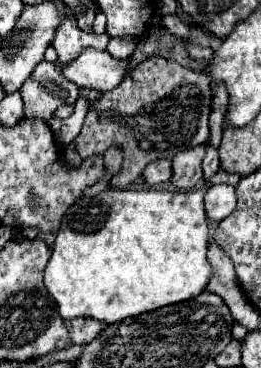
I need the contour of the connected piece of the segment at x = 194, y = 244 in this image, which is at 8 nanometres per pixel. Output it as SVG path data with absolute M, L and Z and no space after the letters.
M205 183L203 189L197 189L193 193L171 193L171 191L153 191L153 189L151 191L123 191L123 189L107 187L105 191L101 191L95 197L77 199L77 203L73 203L61 219L63 223L61 223L61 229L55 237L49 263L45 267L45 287L47 287L49 295L57 301L59 315L63 319L91 317L91 319L99 319L99 321L105 321L105 323L119 323L127 317L141 315L141 313L147 313L147 311L155 311L159 307L191 299L193 295L199 295L201 291L205 291L205 285L211 277L211 267L209 267L207 257L205 257L207 243L209 243L209 227L207 227L207 215L205 215L205 209L203 209L203 197L205 197L209 187L211 185Z

